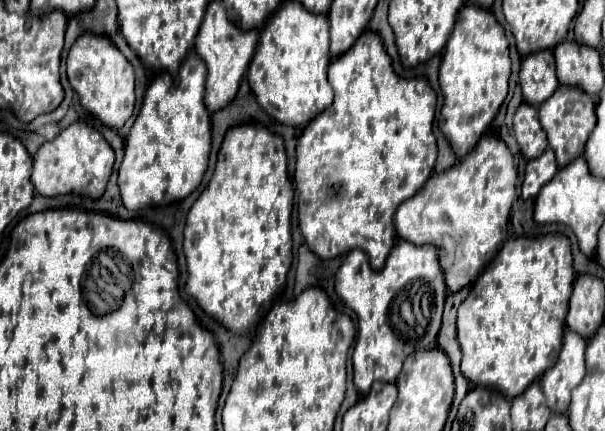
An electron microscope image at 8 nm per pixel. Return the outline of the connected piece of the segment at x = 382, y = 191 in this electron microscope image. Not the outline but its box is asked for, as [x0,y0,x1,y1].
[293,30,437,270]

